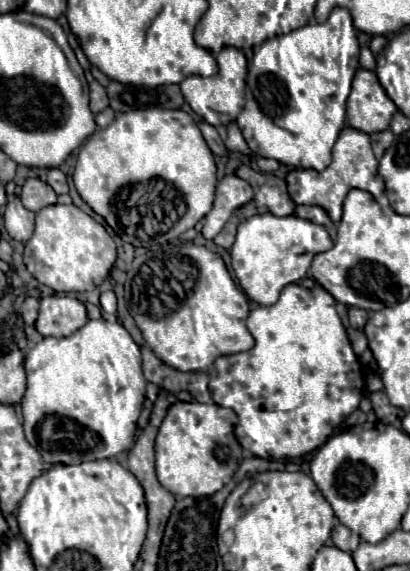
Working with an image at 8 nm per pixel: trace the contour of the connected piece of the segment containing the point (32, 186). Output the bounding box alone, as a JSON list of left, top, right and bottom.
[20,178,56,212]

